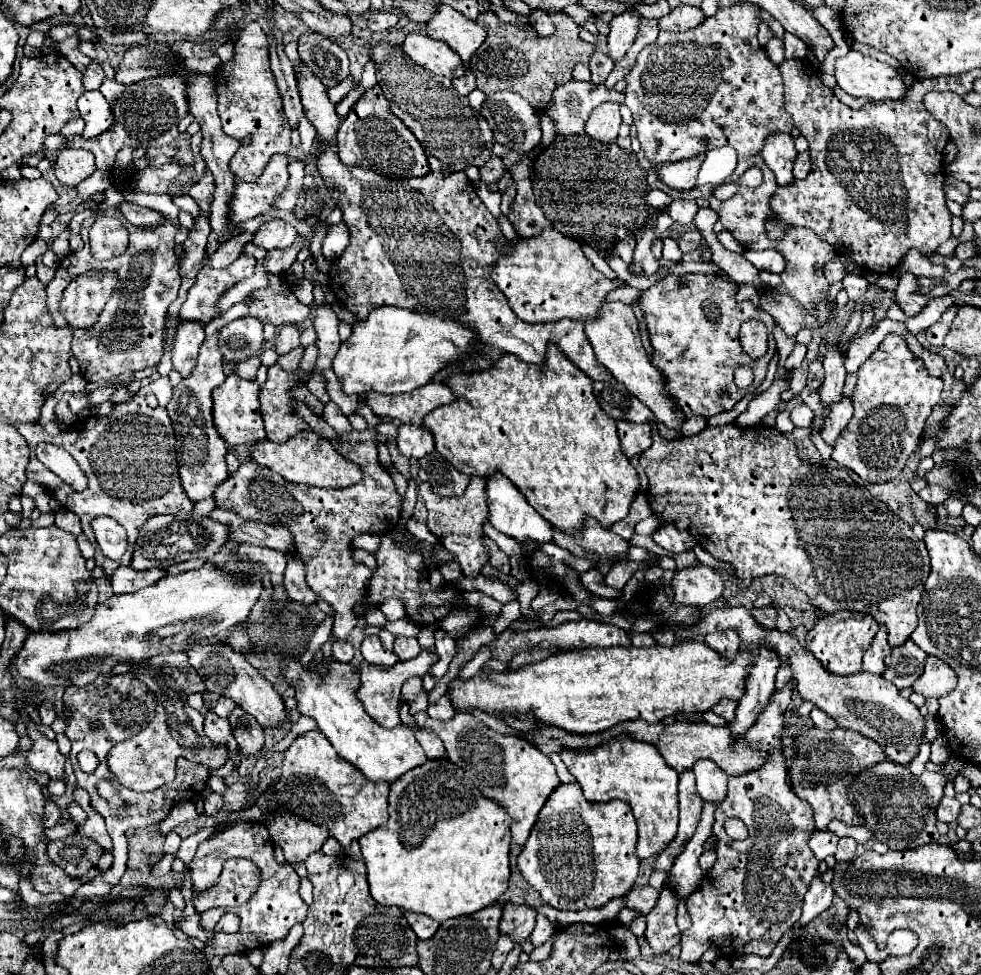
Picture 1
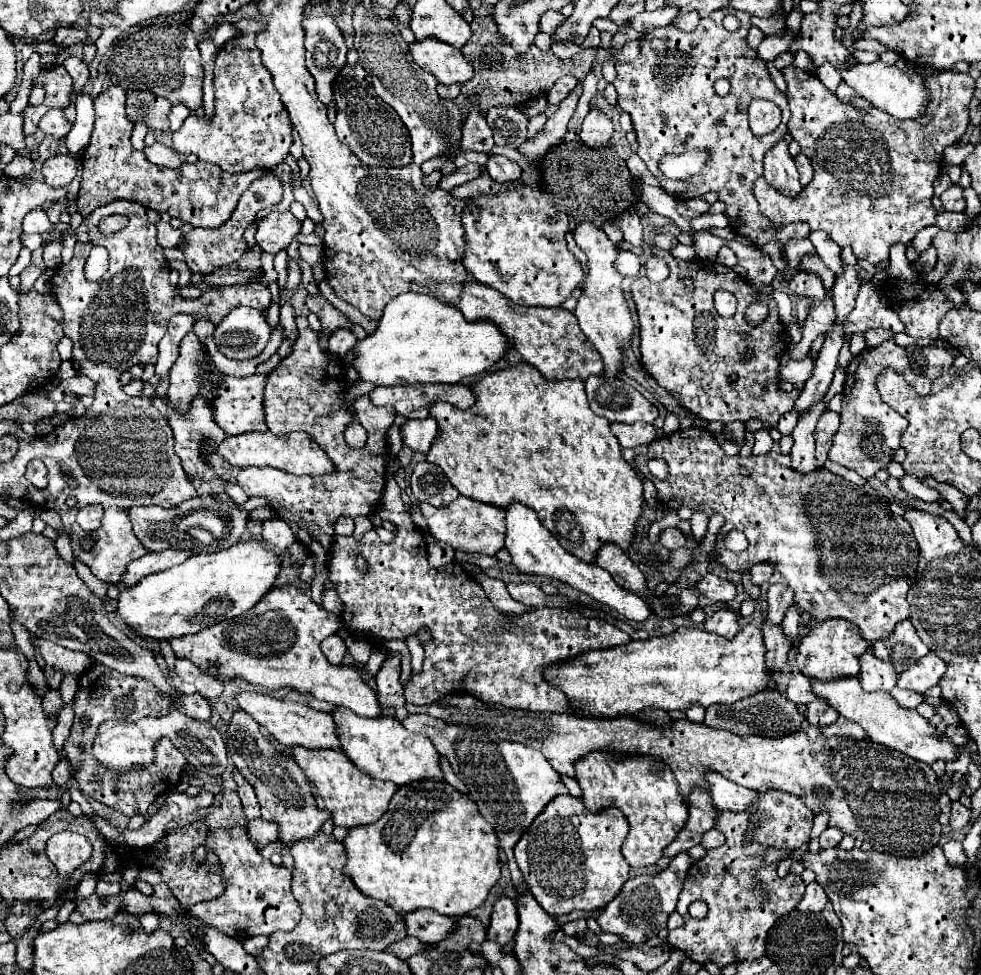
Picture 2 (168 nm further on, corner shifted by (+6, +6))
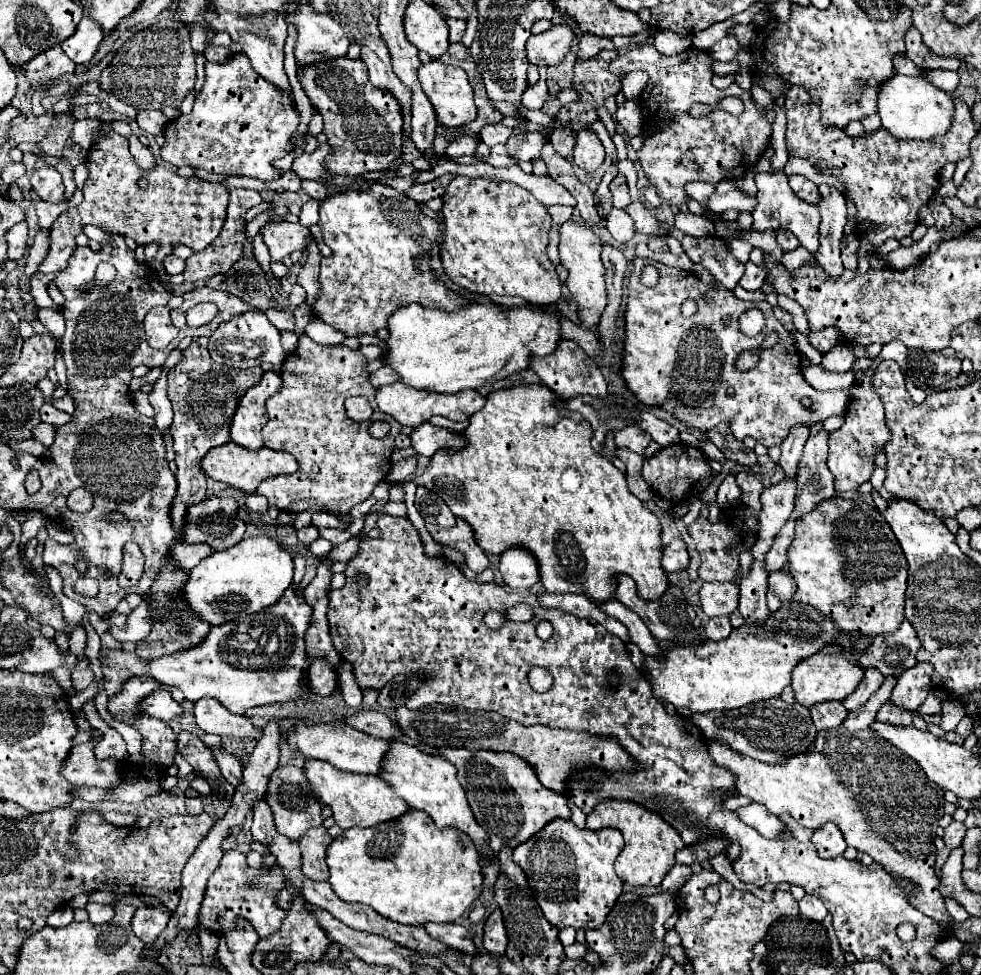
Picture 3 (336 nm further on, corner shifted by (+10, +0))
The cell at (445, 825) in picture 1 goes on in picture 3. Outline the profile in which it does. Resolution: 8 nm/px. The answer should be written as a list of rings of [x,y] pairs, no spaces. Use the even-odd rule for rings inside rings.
[[[409,808],[403,816],[373,828],[349,828],[327,848],[329,884],[345,902],[371,906],[401,924],[455,922],[483,890],[483,870],[473,840],[457,828],[437,828],[423,812]]]

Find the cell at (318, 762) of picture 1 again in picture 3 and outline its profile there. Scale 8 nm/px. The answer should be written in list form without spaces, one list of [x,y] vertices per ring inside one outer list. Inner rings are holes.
[[[305,760],[305,776],[311,784],[311,790],[315,794],[315,798],[329,806],[335,818],[335,824],[343,830],[349,830],[353,826],[361,826],[361,828],[369,828],[387,820],[393,820],[395,816],[401,816],[407,812],[407,804],[405,800],[401,800],[399,796],[393,794],[393,790],[377,776],[367,776],[367,774],[347,774],[339,768],[335,768],[329,762],[321,762],[321,760]]]

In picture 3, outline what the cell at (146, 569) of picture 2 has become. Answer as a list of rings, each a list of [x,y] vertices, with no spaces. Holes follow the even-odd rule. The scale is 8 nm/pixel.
[[[175,544],[169,552],[169,558],[173,560],[173,564],[181,570],[191,570],[195,568],[203,558],[207,558],[213,550],[207,544]]]

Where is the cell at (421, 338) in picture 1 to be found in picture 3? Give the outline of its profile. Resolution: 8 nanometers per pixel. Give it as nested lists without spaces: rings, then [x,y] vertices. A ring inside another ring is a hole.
[[[473,302],[459,312],[443,312],[427,308],[421,304],[409,304],[395,310],[389,316],[389,338],[385,340],[383,366],[389,366],[399,376],[399,382],[427,390],[427,392],[459,392],[465,388],[479,388],[485,382],[495,382],[511,376],[529,366],[529,356],[549,356],[559,338],[557,314],[545,314],[537,306],[525,308],[505,308],[505,306],[485,306]]]

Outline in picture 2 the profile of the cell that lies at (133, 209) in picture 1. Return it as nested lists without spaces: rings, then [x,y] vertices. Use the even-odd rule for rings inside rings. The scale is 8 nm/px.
[[[157,222],[157,240],[161,242],[161,246],[163,248],[175,248],[177,244],[179,244],[179,240],[181,240],[181,230],[175,230],[175,228],[171,228],[171,224],[169,222]]]

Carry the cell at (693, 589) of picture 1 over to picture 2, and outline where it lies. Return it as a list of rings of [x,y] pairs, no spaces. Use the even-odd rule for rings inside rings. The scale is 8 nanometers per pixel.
[[[715,574],[703,576],[701,582],[697,584],[697,592],[703,594],[703,596],[707,596],[713,602],[725,602],[725,604],[729,604],[737,596],[735,584],[731,580],[719,578]]]

